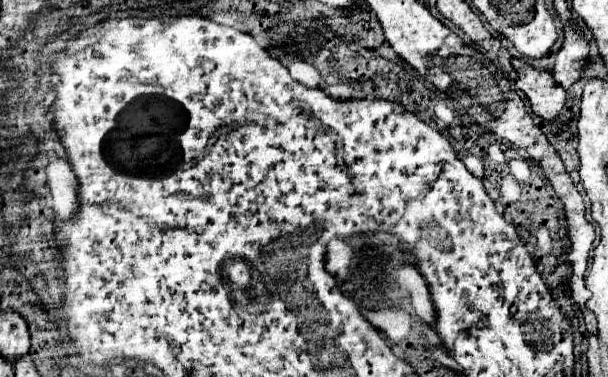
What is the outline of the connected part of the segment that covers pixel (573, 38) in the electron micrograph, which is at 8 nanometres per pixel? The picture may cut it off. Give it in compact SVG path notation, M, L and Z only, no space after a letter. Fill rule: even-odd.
M563 17L561 23L565 29L565 39L563 39L561 49L555 53L555 73L553 75L557 83L561 83L563 89L569 89L579 79L581 67L587 63L589 45L583 39L583 33L579 31L579 27L575 29L569 17Z

